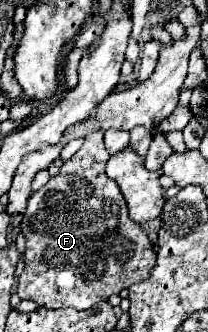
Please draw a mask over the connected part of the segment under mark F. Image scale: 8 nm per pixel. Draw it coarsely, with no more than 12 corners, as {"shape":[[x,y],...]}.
{"shape":[[103,132],[31,194],[21,300],[87,310],[149,276]]}

